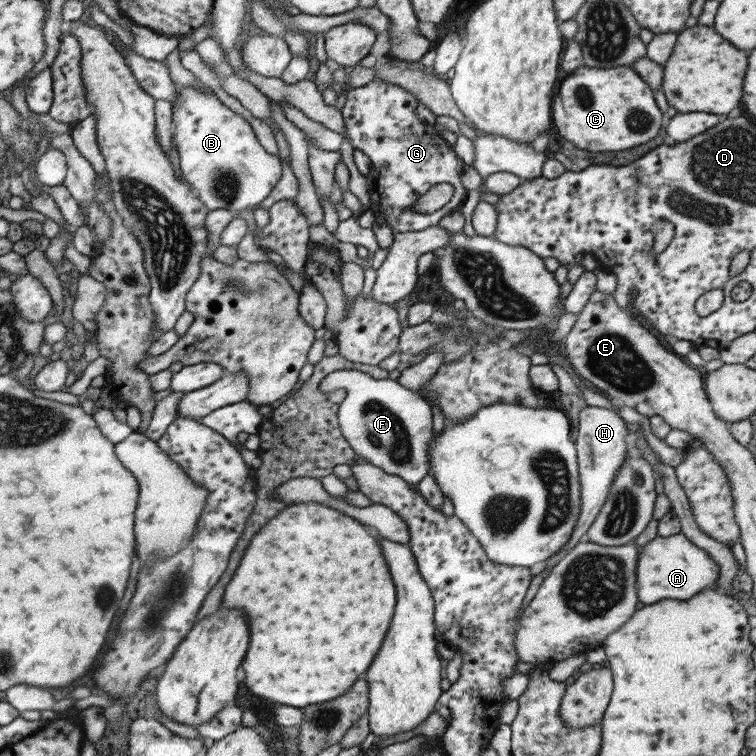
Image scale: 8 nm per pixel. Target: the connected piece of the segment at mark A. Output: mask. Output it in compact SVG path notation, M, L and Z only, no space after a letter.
M683 533L662 537L657 535L640 546L637 553L635 565L635 589L637 590L638 602L643 605L651 605L657 601L669 600L689 600L701 590L717 589L718 568L714 560L701 548L697 548L689 542Z

